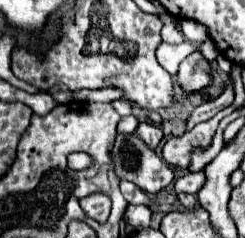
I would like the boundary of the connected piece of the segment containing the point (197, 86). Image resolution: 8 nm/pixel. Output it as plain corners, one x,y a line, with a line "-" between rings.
194,52
184,58
176,78
184,96
204,92
212,84
212,66
200,52

